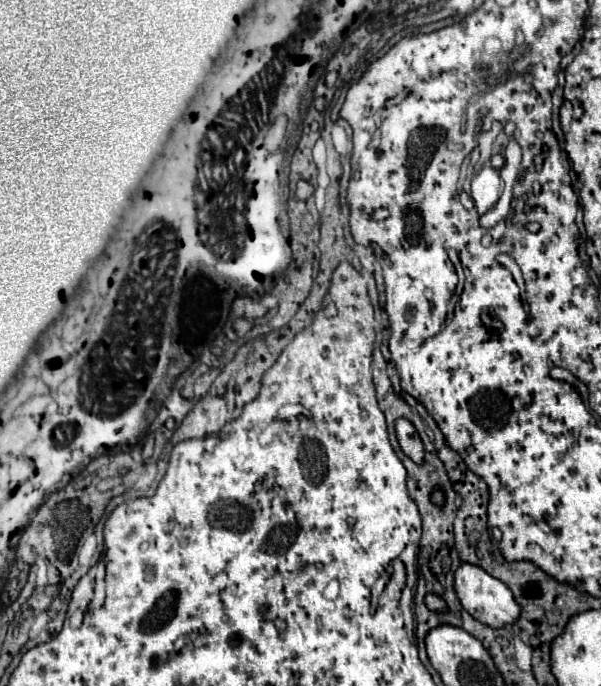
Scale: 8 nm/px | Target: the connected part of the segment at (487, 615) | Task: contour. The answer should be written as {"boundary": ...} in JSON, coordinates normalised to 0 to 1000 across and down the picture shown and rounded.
{"boundary":[[[769,821],[759,835],[755,835],[755,859],[759,867],[769,879],[769,885],[799,908],[812,911],[812,914],[839,914],[849,911],[862,902],[865,897],[865,885],[859,882],[849,859],[825,841],[812,838],[802,827],[795,824],[782,824],[782,821]]]}

